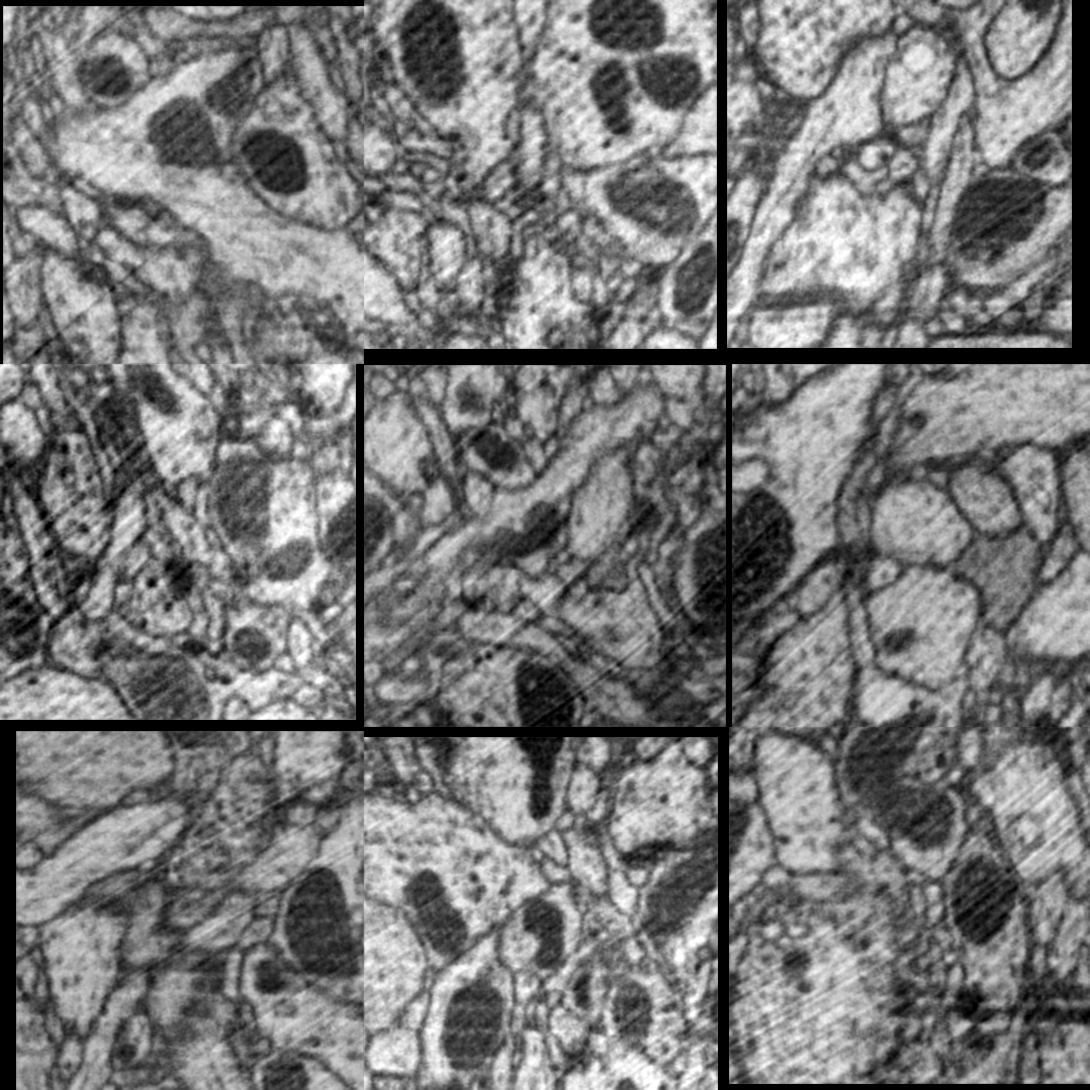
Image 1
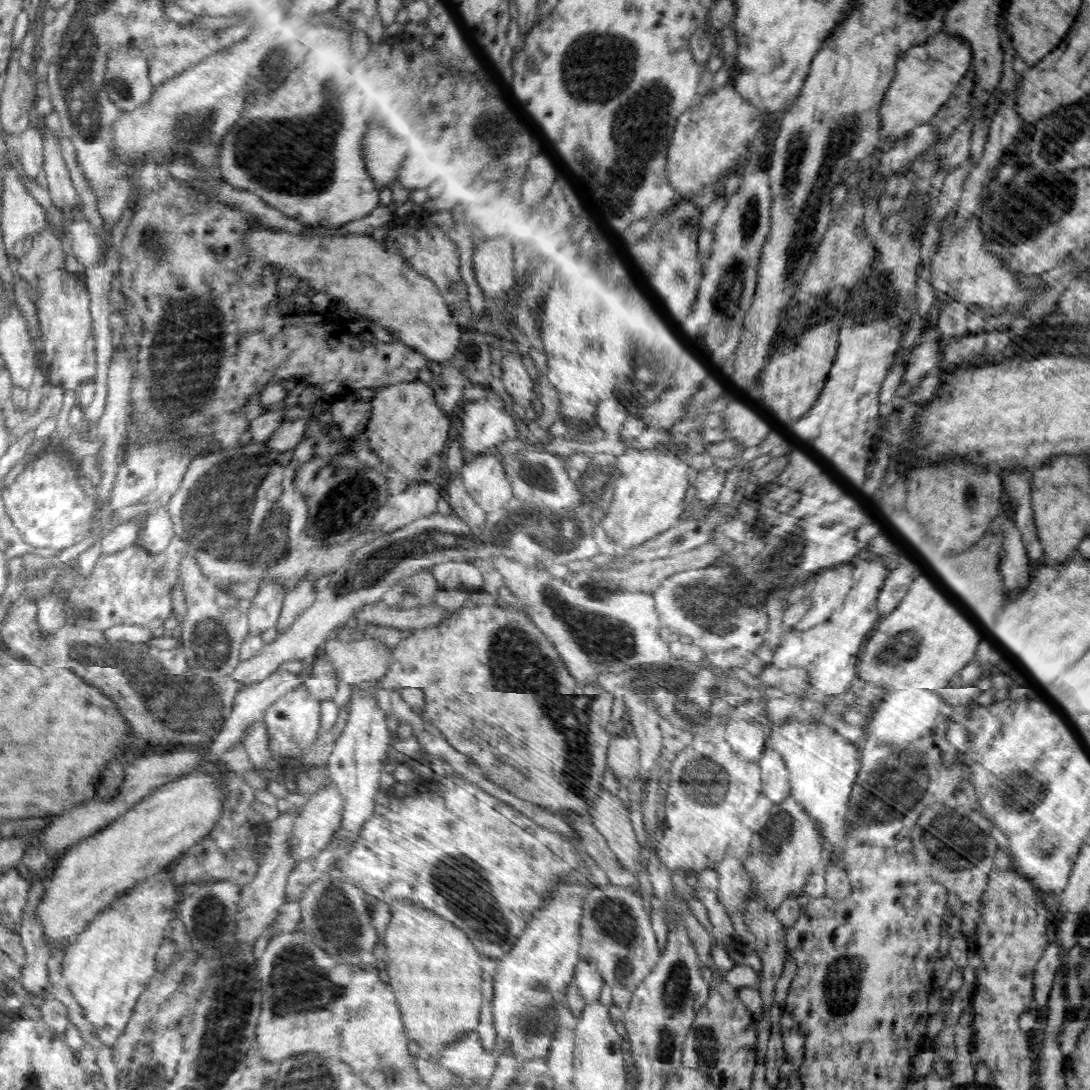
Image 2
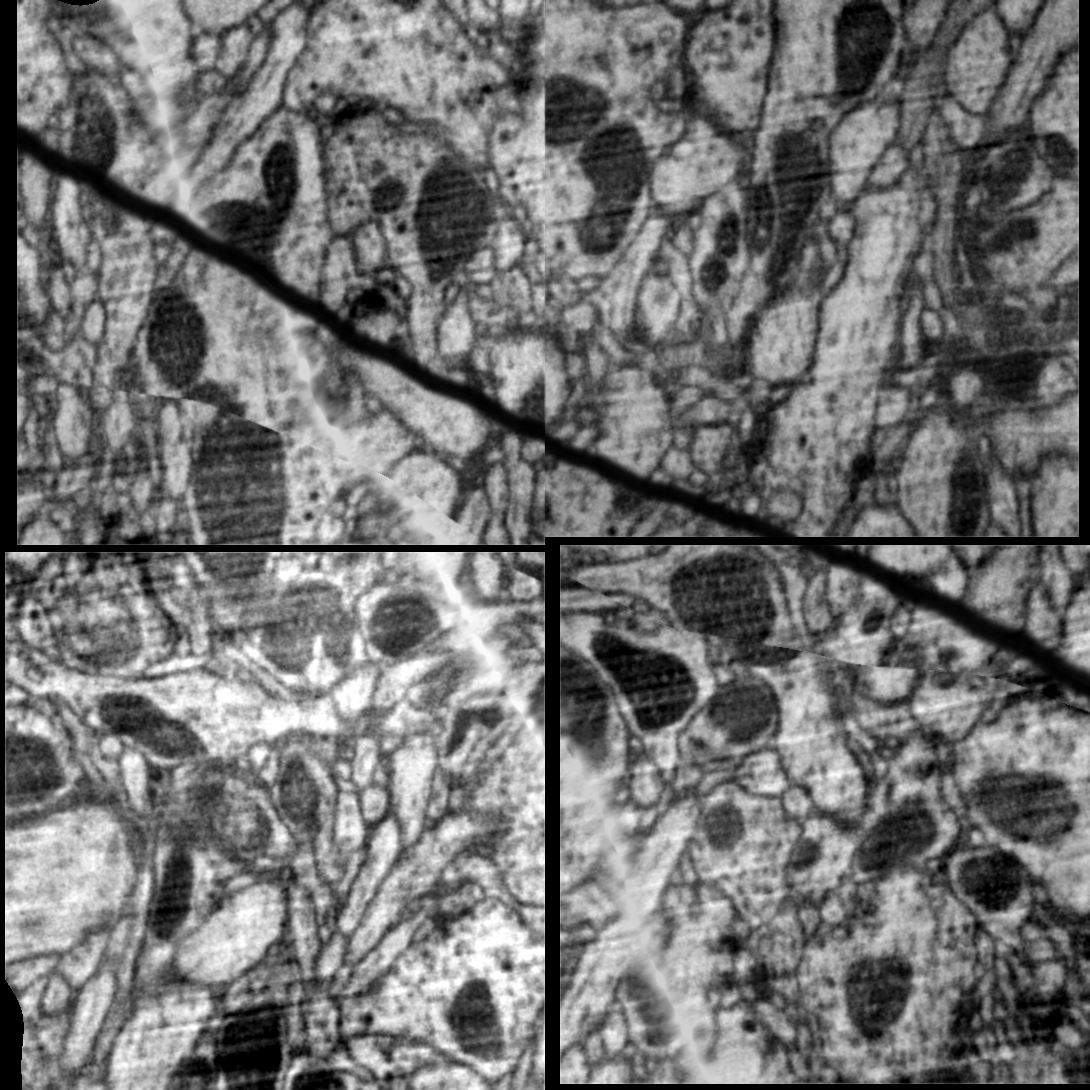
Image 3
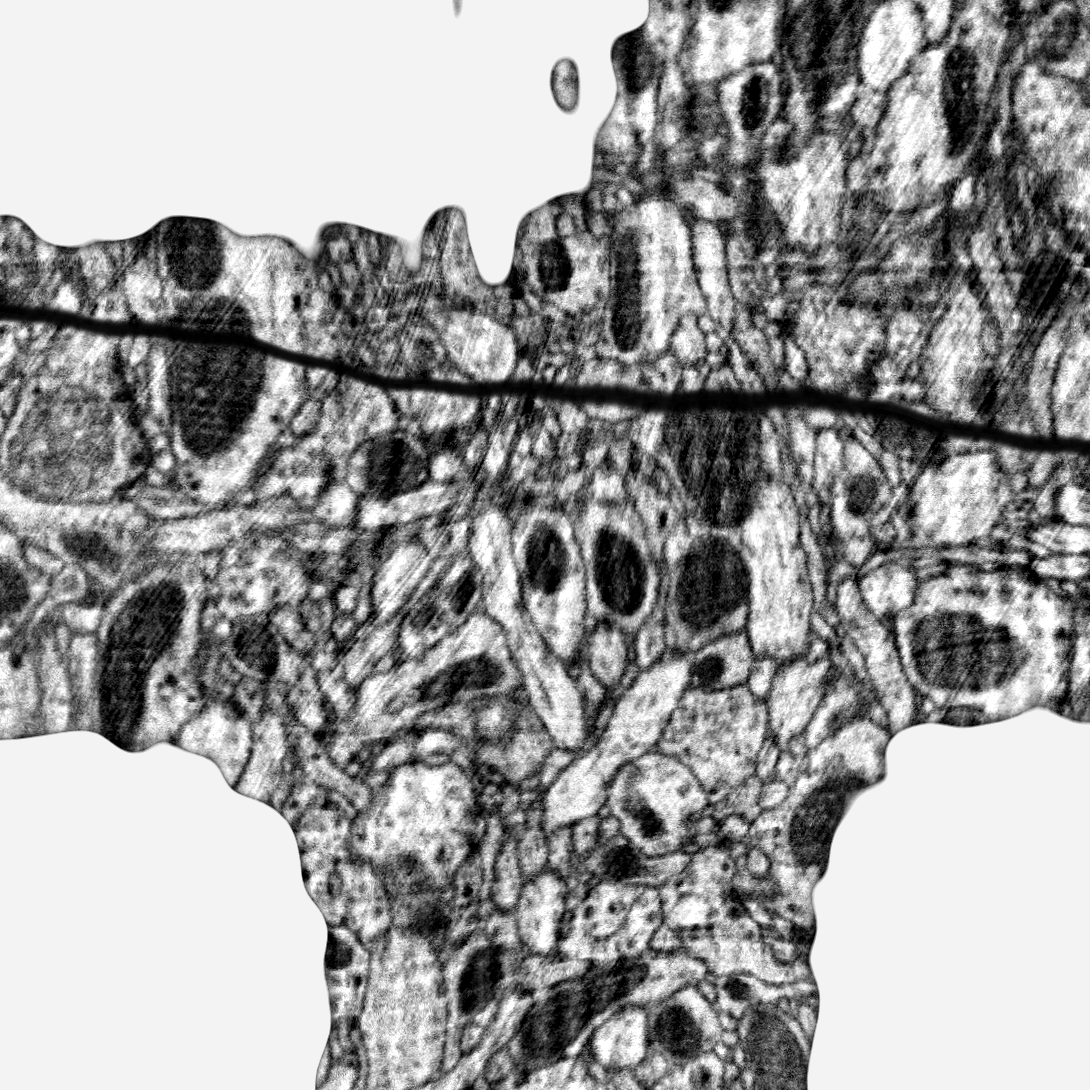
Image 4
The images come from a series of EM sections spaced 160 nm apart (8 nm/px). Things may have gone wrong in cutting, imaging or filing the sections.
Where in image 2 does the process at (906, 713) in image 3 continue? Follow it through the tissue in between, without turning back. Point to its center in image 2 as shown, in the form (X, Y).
(792, 680)

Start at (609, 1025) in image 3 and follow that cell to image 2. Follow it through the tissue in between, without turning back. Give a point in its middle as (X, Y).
(589, 978)

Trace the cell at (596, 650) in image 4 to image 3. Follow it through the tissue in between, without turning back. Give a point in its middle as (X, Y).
(647, 786)

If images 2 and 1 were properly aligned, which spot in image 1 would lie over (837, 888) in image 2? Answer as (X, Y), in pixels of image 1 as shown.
(797, 872)

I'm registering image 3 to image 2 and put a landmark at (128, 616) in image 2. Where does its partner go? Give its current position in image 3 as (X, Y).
(217, 737)

